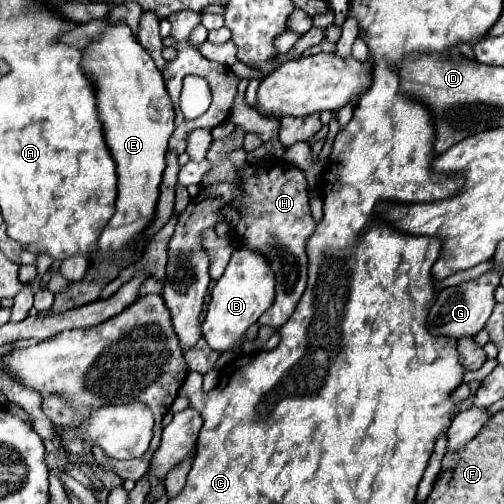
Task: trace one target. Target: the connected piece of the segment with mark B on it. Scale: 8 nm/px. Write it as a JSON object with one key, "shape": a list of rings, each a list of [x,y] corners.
{"shape":[[[236,248],[230,264],[226,266],[222,278],[216,282],[212,290],[212,302],[206,312],[206,320],[202,322],[204,340],[208,346],[220,354],[234,350],[246,336],[246,330],[272,306],[274,302],[274,278],[272,270],[268,270],[268,262],[260,258],[260,254],[252,254],[252,250]]]}

